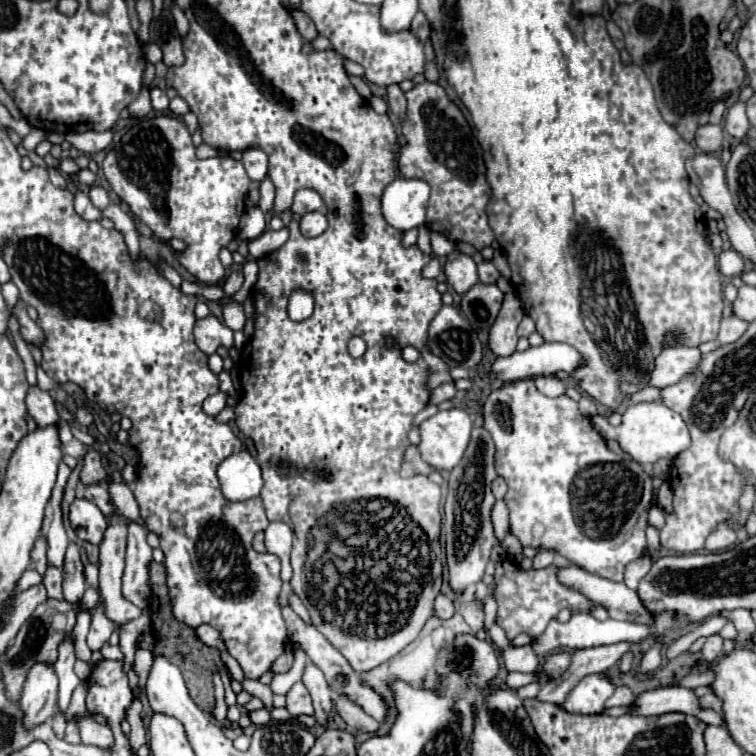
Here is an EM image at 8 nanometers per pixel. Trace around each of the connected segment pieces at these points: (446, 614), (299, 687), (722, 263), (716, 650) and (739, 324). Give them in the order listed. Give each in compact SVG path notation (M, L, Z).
M438 596L436 598L436 616L438 618L442 618L442 620L448 620L448 618L452 618L454 616L454 612L456 612L456 606L454 606L454 602L450 600L450 598L446 598L446 596Z
M296 682L296 684L292 686L292 690L286 694L286 710L288 710L292 716L314 714L308 688L306 688L302 682Z
M726 250L726 252L720 252L718 266L724 276L736 276L744 272L746 262L744 258L740 258L740 254L736 254L736 250Z
M714 634L702 646L702 656L706 662L714 662L720 656L720 652L722 652L722 638L718 634Z
M728 316L728 318L722 318L720 322L720 332L718 332L718 342L724 346L724 344L732 344L736 342L748 328L748 322L736 318L736 316Z

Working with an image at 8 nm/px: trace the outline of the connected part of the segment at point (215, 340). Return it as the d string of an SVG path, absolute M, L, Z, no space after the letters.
M214 314L196 320L194 326L194 336L196 336L196 344L200 346L200 350L204 350L204 354L214 354L220 346L230 348L234 344L232 338L232 330L228 326L224 326Z

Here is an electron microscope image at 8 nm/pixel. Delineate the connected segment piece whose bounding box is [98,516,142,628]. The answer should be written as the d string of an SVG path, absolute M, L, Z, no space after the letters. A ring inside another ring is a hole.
M124 516L110 518L110 526L100 544L100 596L104 612L116 628L128 624L130 620L136 620L142 612L122 596L126 532L128 522Z

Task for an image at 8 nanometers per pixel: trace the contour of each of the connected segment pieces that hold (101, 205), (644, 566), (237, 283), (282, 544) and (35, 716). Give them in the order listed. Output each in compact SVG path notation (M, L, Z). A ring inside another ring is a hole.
M92 186L90 192L88 192L88 196L90 196L92 204L94 204L98 210L104 210L104 208L108 206L108 202L110 202L108 192L106 192L104 188L100 188L100 186Z
M642 556L642 558L638 558L636 562L628 564L628 566L626 566L626 574L624 574L624 584L626 584L628 588L638 588L640 580L648 574L650 566L652 566L652 558L650 558L650 556Z
M232 270L232 272L228 274L228 278L224 280L224 286L222 286L222 288L224 288L226 296L224 296L224 300L222 300L220 304L226 304L226 302L230 300L230 296L242 288L242 284L244 284L244 274L238 272L238 270Z
M270 522L266 528L266 550L276 554L282 560L282 580L290 580L290 548L292 548L292 530L284 522Z
M36 664L28 672L24 694L20 698L20 710L24 714L22 724L26 730L32 730L52 718L56 708L56 690L58 690L58 678L52 670L52 666Z

